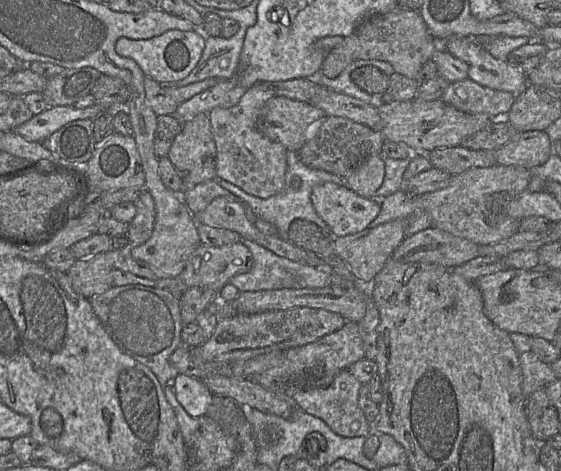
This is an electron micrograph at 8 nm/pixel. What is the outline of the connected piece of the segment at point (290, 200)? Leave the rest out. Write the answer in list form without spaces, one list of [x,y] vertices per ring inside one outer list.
[[[287,150],[287,166],[284,189],[280,193],[265,199],[247,194],[241,188],[227,181],[221,179],[216,179],[216,181],[221,187],[241,198],[259,218],[270,223],[273,222],[277,228],[277,235],[285,241],[289,241],[289,228],[292,222],[297,219],[314,223],[318,225],[323,232],[328,232],[326,223],[317,214],[312,204],[312,189],[315,185],[326,182],[345,185],[345,180],[327,171],[307,167],[301,162],[297,151]]]

